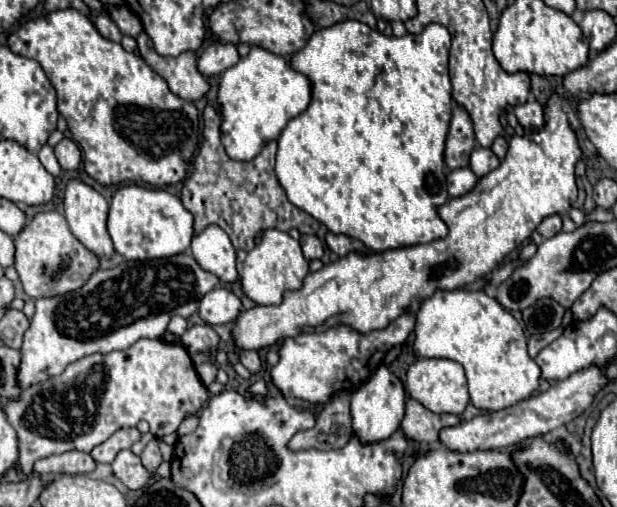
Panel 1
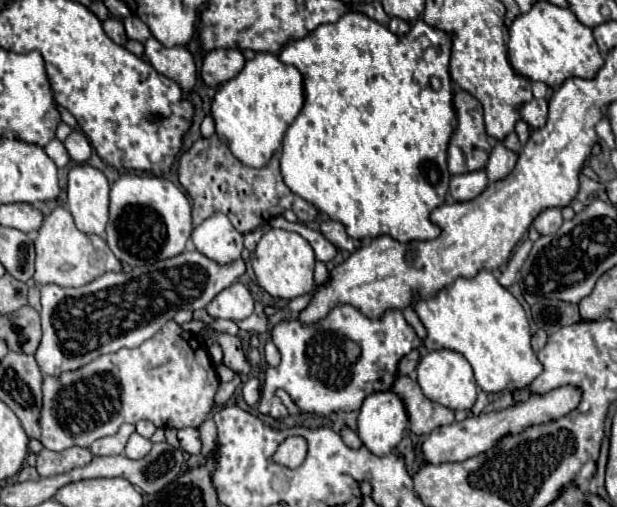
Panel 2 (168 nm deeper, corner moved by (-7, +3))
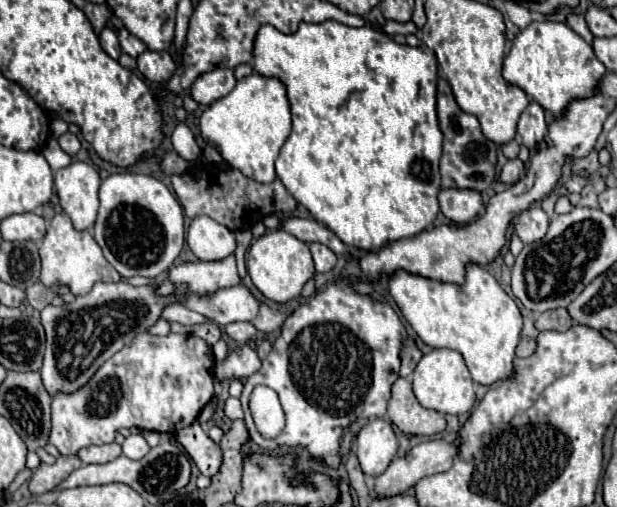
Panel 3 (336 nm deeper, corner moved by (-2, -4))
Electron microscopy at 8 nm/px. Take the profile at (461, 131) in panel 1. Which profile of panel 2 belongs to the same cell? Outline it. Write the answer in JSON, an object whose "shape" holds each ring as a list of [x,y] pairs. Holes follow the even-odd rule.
{"shape":[[[456,85],[454,107],[458,115],[458,127],[452,133],[448,145],[448,169],[452,175],[458,175],[482,169],[492,145],[490,137],[484,131],[482,105],[470,93]]]}

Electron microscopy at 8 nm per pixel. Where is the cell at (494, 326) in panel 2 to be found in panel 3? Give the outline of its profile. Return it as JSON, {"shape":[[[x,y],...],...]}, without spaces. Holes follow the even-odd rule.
{"shape":[[[473,262],[465,270],[465,284],[447,284],[401,268],[389,274],[389,294],[425,344],[457,350],[465,358],[471,378],[489,386],[513,374],[513,358],[523,320],[517,304],[505,294],[493,274]]]}

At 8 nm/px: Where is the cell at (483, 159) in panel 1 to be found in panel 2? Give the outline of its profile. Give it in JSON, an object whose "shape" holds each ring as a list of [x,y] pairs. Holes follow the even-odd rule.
{"shape":[[[502,143],[494,145],[490,155],[488,155],[488,163],[486,163],[486,175],[490,181],[498,181],[502,177],[506,177],[510,173],[510,169],[514,169],[518,155],[510,149],[506,149]]]}

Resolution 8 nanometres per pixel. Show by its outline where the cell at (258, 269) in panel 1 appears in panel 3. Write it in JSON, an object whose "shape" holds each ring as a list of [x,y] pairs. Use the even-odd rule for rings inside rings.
{"shape":[[[271,230],[269,234],[263,234],[261,238],[251,242],[247,250],[247,272],[265,298],[283,304],[301,294],[303,284],[315,276],[315,266],[305,242],[297,240],[285,230]]]}

